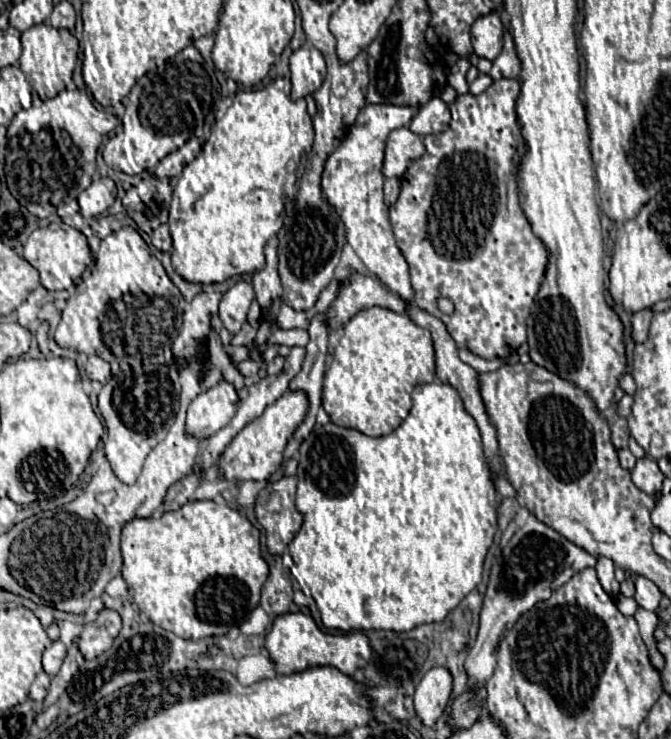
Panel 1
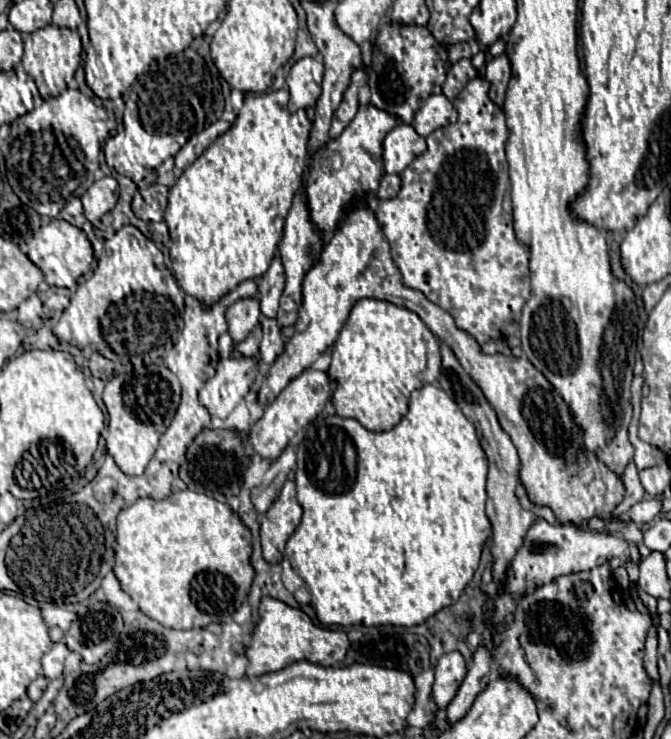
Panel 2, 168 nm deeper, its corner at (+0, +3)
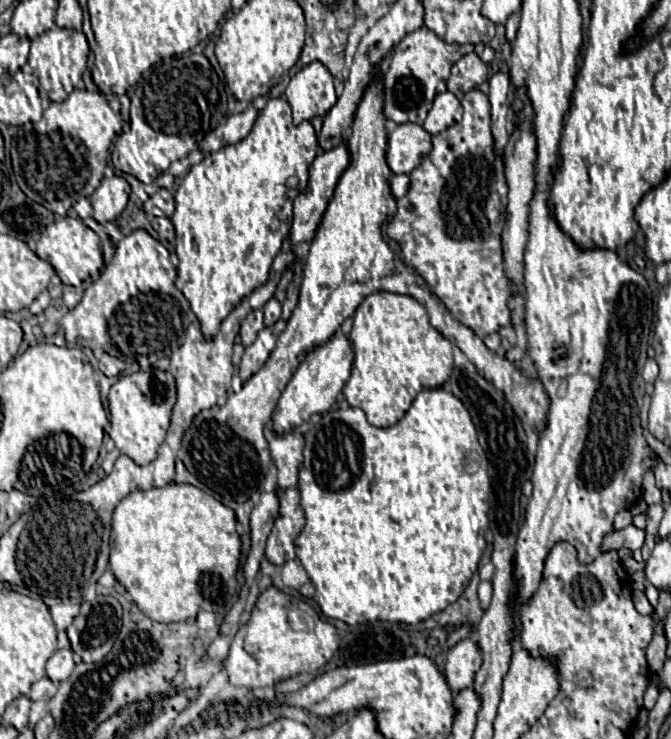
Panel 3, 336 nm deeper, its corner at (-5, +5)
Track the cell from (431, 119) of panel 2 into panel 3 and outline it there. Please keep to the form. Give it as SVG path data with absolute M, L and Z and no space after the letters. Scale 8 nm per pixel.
M443 92L435 98L433 108L429 110L423 128L429 134L439 134L443 130L447 130L449 126L453 126L457 120L461 120L461 102L455 94L451 92Z

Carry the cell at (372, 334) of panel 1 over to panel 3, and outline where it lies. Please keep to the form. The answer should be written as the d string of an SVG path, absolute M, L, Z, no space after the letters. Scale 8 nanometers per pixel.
M393 292L367 296L353 318L351 344L355 362L343 388L349 406L361 408L373 426L393 426L425 388L439 388L451 376L451 342L429 322L427 310L415 298Z

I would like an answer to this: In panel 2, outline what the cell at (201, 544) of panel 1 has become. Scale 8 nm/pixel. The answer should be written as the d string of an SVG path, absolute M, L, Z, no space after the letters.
M182 490L164 500L140 498L132 506L124 508L118 514L116 542L114 574L118 576L122 590L130 594L130 598L148 618L174 630L206 628L210 622L228 622L248 598L256 576L250 564L250 528L232 512L228 504L194 490Z

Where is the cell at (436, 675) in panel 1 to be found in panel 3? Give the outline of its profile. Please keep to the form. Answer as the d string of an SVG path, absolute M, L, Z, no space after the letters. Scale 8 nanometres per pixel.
M471 638L459 640L455 646L449 648L445 676L455 694L473 684L475 672L481 668L481 662L483 662L481 648Z

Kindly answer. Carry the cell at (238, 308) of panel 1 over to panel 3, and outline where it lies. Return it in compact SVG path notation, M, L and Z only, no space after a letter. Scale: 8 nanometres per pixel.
M261 310L251 312L251 314L243 320L243 324L241 324L241 332L239 332L241 344L247 348L247 346L255 340L255 336L259 334L259 330L261 330L263 326L265 326L265 324L263 324L263 312L261 312Z

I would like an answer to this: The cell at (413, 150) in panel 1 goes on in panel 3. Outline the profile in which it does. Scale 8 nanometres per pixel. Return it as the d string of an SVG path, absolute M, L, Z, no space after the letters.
M401 124L389 134L387 164L393 174L411 174L431 152L431 134L419 124Z

